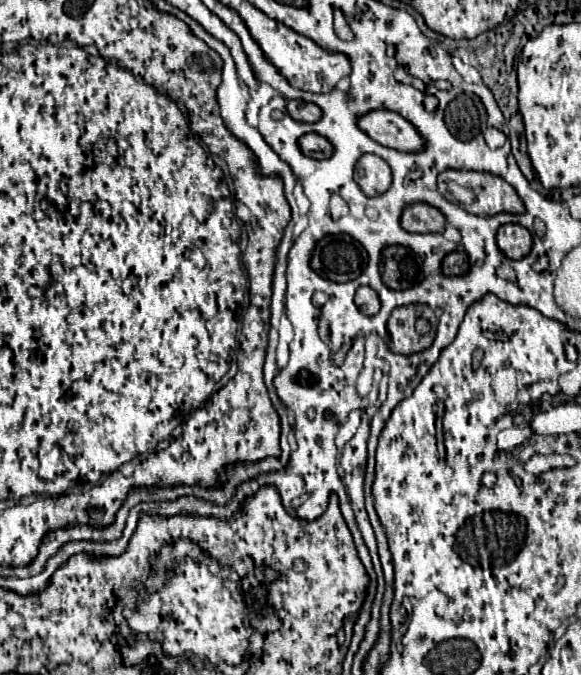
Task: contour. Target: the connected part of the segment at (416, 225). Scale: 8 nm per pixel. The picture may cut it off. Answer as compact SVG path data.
M414 203L402 211L400 225L410 233L444 233L446 217L436 207Z

